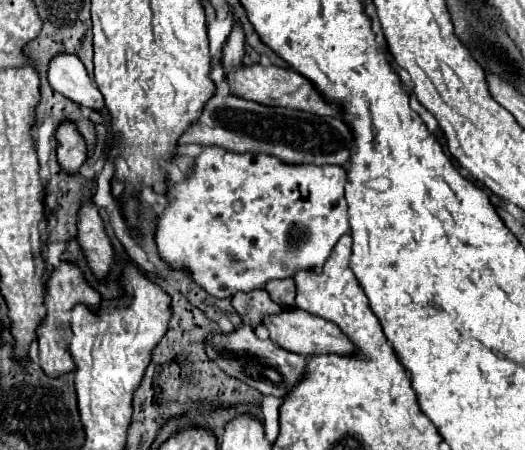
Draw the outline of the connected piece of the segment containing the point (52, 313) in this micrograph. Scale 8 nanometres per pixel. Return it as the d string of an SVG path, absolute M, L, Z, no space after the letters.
M60 263L58 269L54 269L54 273L48 275L46 281L46 321L40 325L38 331L38 345L40 345L40 367L44 369L44 373L48 377L60 377L66 375L70 371L76 369L72 357L70 357L70 341L72 341L72 329L70 329L70 313L76 305L86 305L92 313L96 313L100 309L100 295L98 291L94 291L82 277L82 271L74 265L74 263Z

